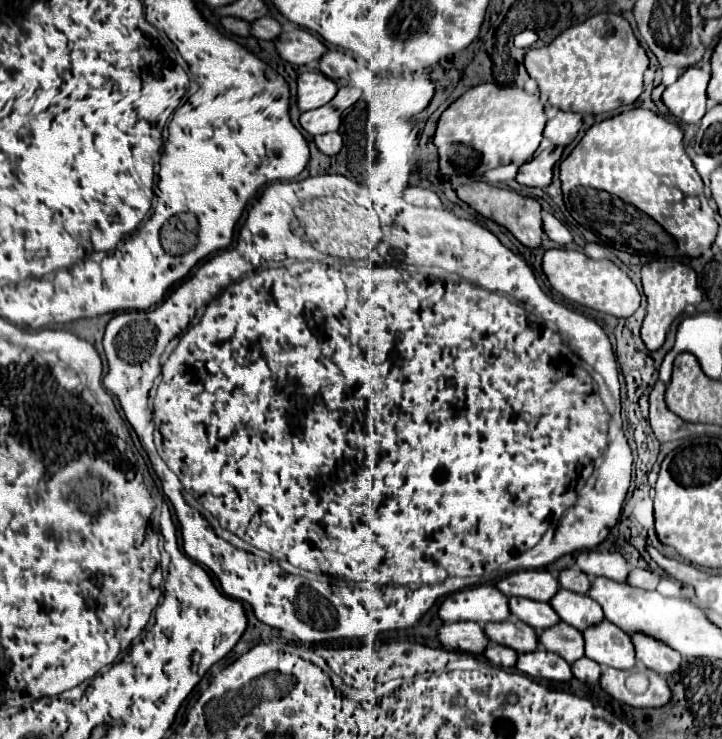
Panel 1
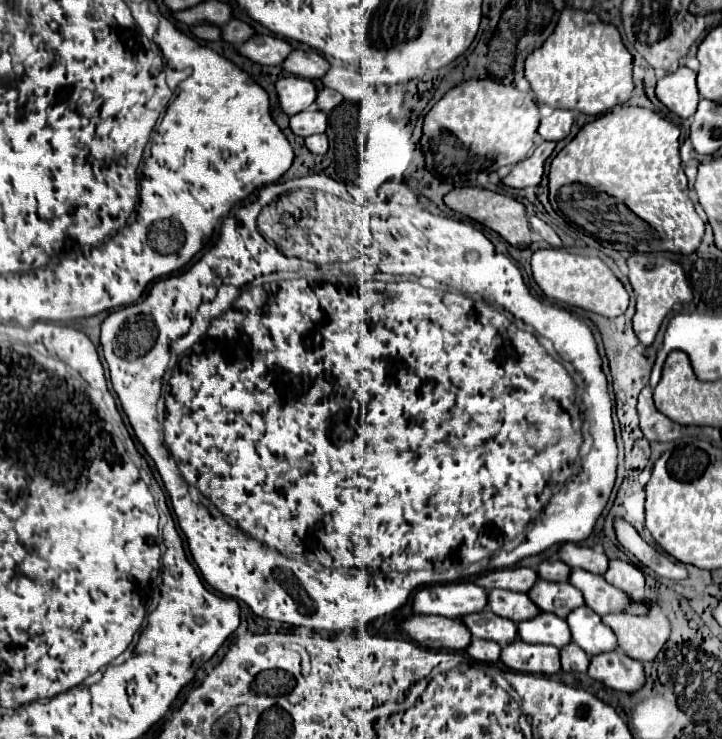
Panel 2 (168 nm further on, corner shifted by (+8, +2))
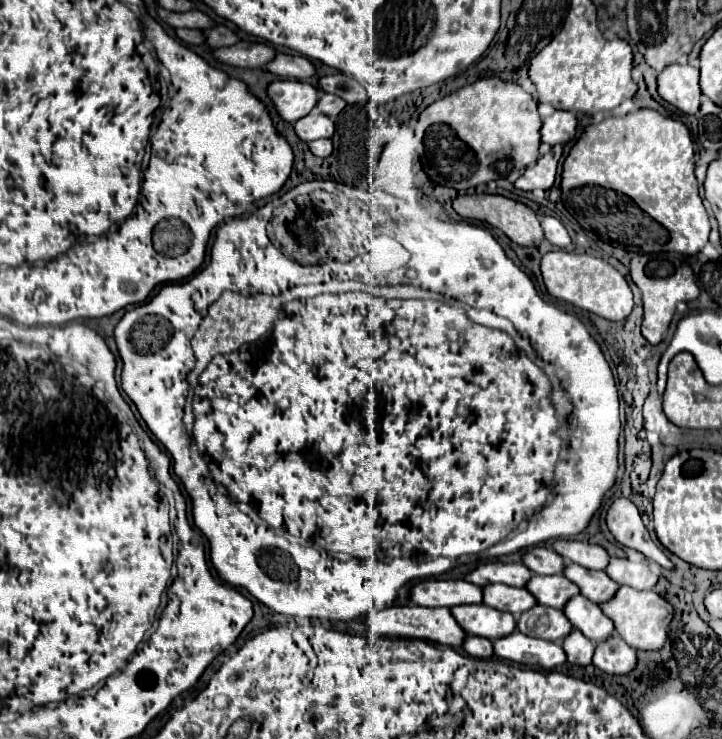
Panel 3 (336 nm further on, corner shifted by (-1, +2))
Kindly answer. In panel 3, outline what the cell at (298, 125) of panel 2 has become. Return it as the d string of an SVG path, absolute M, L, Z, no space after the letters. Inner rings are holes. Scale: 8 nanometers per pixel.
M314 110L308 116L300 118L294 124L294 130L296 130L300 140L312 142L312 140L318 140L318 138L330 138L334 134L334 122L328 116Z

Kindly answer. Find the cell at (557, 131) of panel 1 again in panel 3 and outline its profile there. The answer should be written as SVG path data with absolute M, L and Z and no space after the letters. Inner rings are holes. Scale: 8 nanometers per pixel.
M556 110L552 116L548 116L542 124L542 142L554 146L554 144L566 144L576 134L576 114L568 110Z

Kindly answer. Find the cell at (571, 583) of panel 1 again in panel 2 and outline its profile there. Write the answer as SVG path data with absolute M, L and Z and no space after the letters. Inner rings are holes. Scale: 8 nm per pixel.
M551 558L551 560L541 562L539 568L537 568L539 578L551 580L551 582L565 582L567 576L569 576L569 572L571 572L571 568L565 562L557 560L557 558Z

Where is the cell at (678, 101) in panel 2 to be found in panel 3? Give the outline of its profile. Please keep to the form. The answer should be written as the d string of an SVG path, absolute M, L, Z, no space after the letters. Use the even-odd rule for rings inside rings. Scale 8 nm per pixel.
M670 64L658 74L658 94L684 114L696 114L702 98L702 90L698 86L698 68L688 64Z

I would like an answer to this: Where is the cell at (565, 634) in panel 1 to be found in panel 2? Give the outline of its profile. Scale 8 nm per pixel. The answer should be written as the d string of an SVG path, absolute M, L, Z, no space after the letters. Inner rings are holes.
M539 612L535 618L519 622L517 634L525 642L553 644L557 648L563 648L567 646L567 642L571 642L571 632L567 622L551 612Z

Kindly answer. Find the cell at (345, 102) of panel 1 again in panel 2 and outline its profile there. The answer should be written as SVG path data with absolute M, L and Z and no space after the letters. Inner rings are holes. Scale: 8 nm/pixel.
M323 88L323 90L317 94L315 104L317 104L317 108L319 108L319 110L323 110L323 112L331 112L337 104L341 104L341 100L343 100L343 96L341 96L339 92Z

